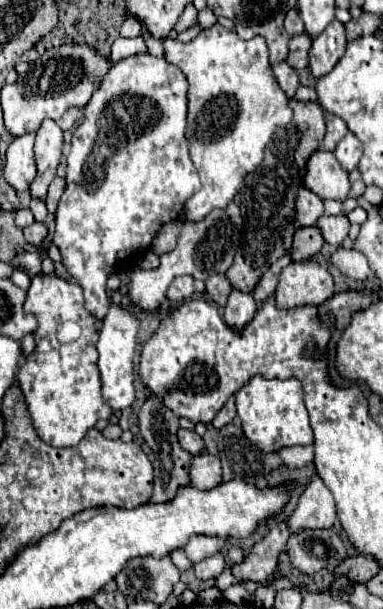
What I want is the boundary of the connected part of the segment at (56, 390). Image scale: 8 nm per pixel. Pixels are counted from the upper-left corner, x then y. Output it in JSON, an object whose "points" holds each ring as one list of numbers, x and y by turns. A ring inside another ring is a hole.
{"points":[[46,274,32,278,24,310,38,320,36,348,26,356,18,372,32,424,46,444,58,448,76,446,100,418,110,418,112,414,100,396,100,372,96,368,96,342,102,322,86,312,80,284],[60,327,64,327,64,343,58,342]]}

